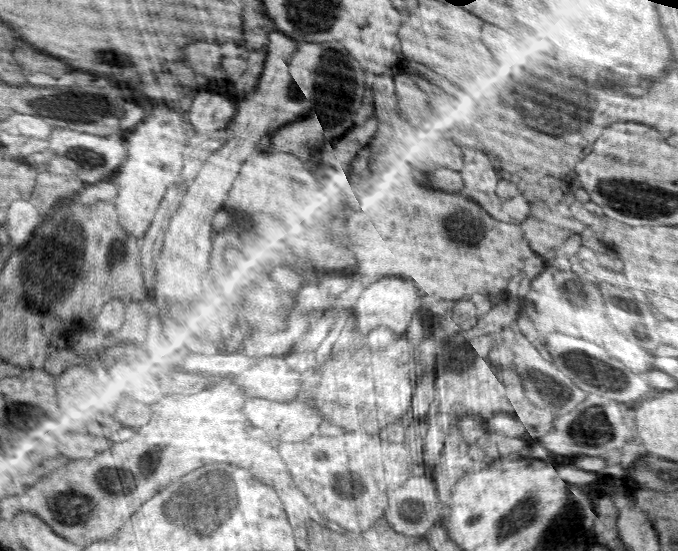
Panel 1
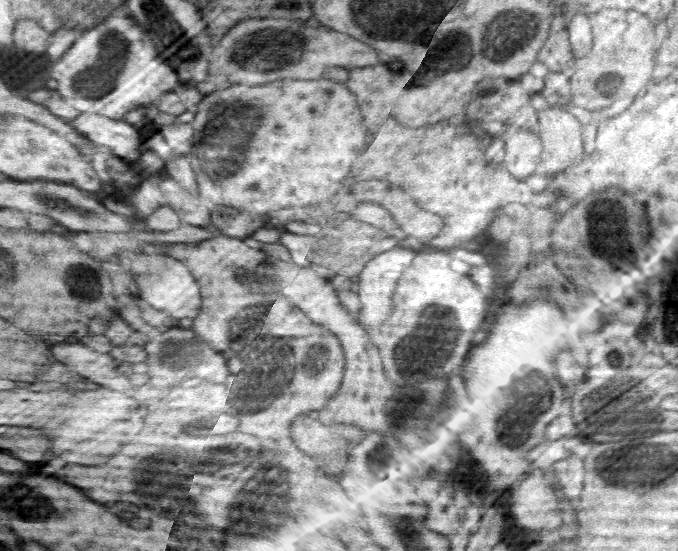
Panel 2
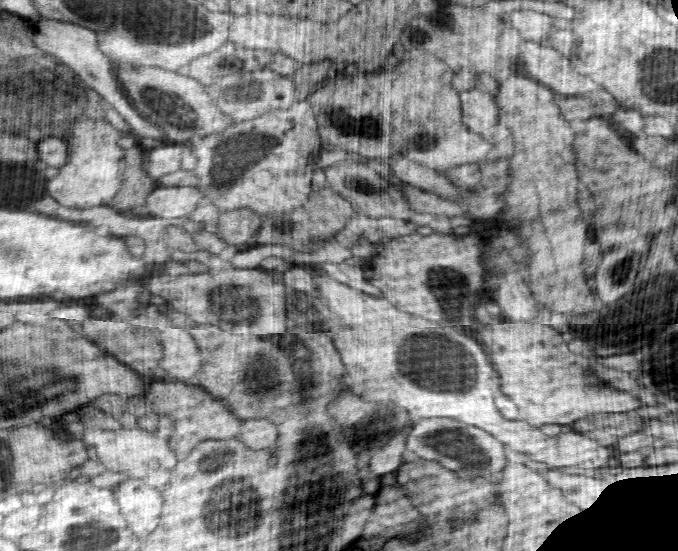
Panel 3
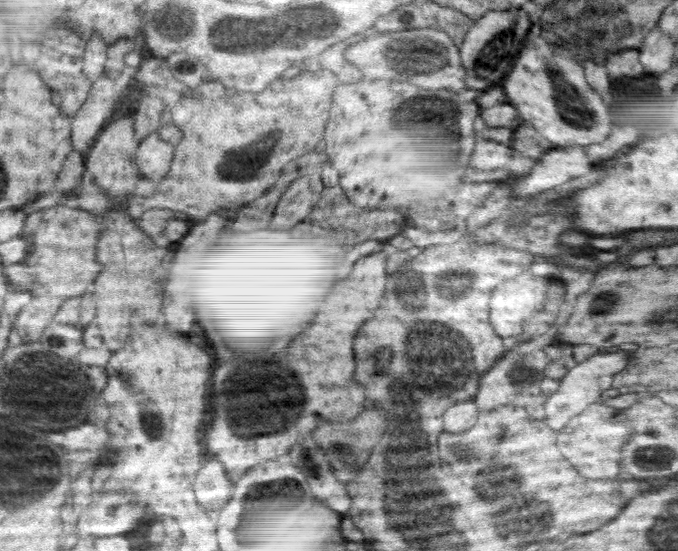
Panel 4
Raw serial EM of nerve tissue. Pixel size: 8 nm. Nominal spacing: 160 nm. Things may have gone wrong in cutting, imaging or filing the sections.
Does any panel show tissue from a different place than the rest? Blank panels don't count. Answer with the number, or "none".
none

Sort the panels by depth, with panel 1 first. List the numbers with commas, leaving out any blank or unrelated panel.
1, 2, 4, 3

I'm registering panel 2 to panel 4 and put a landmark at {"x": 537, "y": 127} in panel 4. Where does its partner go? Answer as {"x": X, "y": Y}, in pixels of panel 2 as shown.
{"x": 138, "y": 107}

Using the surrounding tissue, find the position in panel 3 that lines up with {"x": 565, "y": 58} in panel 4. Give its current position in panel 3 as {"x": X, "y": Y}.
{"x": 65, "y": 119}

